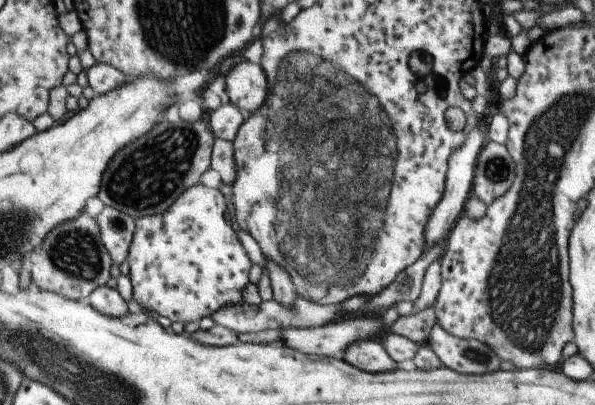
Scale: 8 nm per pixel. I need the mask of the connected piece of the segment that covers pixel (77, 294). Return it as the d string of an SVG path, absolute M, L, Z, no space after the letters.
M85 210L79 212L73 220L57 224L49 230L41 244L29 254L31 262L31 281L43 290L53 292L67 300L75 302L85 299L95 288L103 286L109 275L111 258L99 238L99 229L94 217Z

